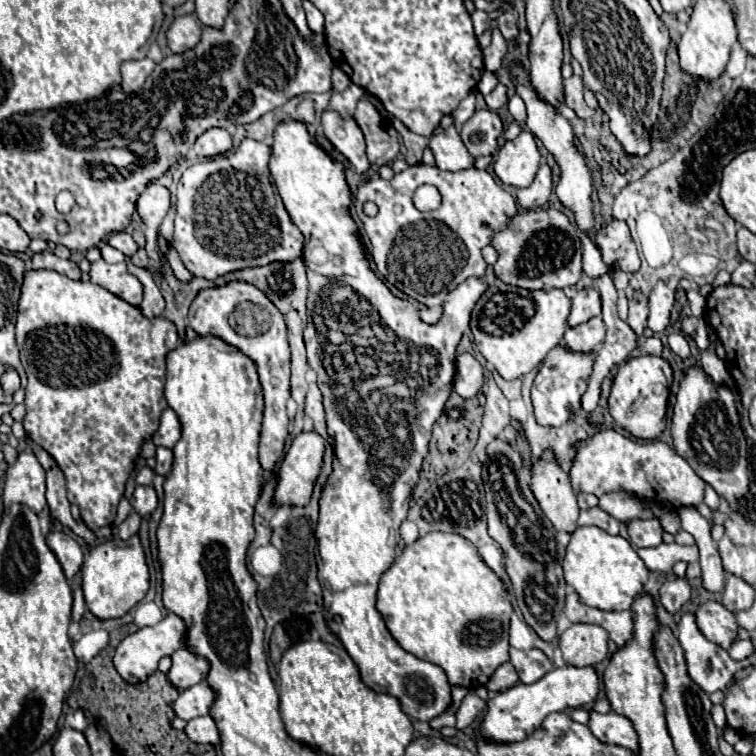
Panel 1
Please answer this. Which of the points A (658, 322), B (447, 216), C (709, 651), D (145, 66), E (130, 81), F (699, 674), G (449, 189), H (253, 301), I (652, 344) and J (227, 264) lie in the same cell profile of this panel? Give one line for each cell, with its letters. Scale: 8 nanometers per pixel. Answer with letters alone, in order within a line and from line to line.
A
B G
C F
D E
H
I
J

